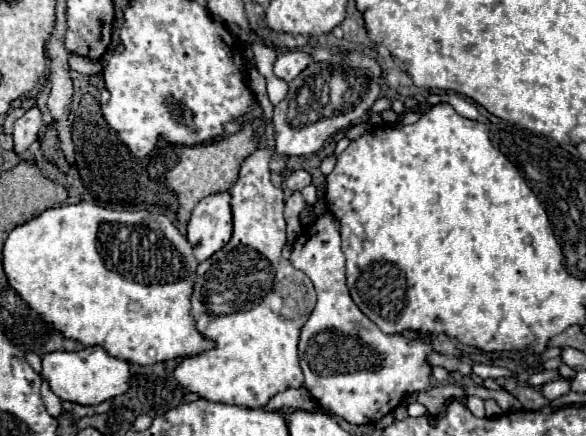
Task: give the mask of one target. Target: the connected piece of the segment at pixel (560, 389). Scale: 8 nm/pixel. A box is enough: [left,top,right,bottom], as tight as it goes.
[542,378,570,400]

